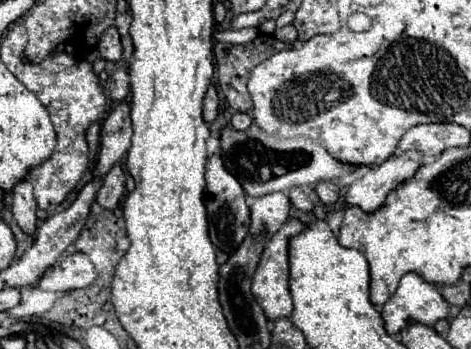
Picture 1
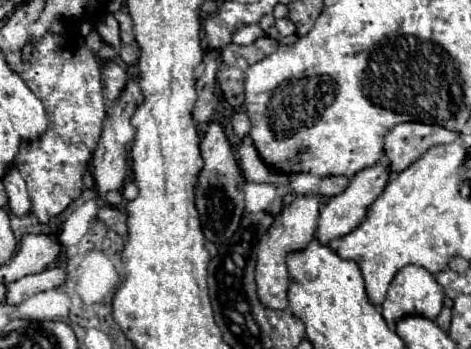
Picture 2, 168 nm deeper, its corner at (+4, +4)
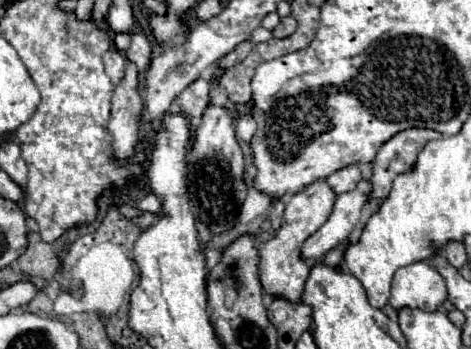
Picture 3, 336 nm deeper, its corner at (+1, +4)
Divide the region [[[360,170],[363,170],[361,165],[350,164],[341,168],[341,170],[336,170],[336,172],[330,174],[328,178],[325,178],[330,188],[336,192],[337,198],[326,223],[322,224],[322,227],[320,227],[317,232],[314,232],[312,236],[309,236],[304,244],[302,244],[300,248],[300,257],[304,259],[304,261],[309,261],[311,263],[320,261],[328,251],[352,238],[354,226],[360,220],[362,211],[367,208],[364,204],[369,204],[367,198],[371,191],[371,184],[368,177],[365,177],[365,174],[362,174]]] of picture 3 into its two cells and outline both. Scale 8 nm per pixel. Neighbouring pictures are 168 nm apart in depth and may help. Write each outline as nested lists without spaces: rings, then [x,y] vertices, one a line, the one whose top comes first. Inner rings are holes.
[[[350,164],[341,170],[336,170],[325,179],[337,195],[343,194],[343,192],[351,192],[351,190],[355,190],[358,182],[365,178],[365,174],[362,174],[360,170],[363,170],[361,165]]]
[[[365,177],[358,182],[355,190],[337,195],[330,217],[302,244],[300,257],[315,263],[335,246],[352,238],[354,226],[360,220],[362,211],[367,208],[364,204],[369,204],[367,198],[370,191],[371,184],[368,177]]]

